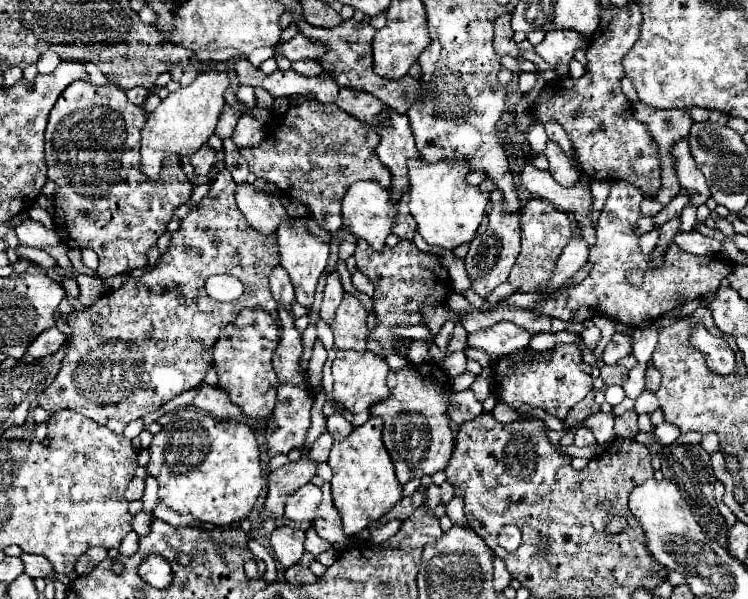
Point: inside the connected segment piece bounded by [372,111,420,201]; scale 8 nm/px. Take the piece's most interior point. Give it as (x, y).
(397, 145)

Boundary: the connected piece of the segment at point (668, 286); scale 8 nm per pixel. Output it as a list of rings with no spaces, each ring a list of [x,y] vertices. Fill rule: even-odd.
[[[628,181],[612,183],[610,197],[596,225],[598,241],[596,241],[596,247],[590,249],[592,271],[580,285],[558,291],[556,295],[554,291],[548,293],[548,299],[538,303],[538,307],[534,309],[536,313],[548,315],[560,321],[568,321],[576,313],[576,309],[584,305],[624,325],[644,327],[644,325],[650,325],[662,313],[674,309],[680,303],[680,299],[690,299],[690,297],[700,299],[718,289],[722,279],[726,279],[732,273],[732,265],[724,263],[716,255],[710,255],[710,257],[690,255],[678,249],[676,245],[670,245],[664,257],[664,263],[660,267],[650,265],[650,257],[644,257],[638,245],[640,237],[634,235],[636,221],[640,219],[642,199],[644,195],[640,193],[640,189],[636,189]]]

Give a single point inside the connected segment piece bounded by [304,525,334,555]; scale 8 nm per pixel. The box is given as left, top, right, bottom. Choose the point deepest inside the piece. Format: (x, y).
(316, 545)

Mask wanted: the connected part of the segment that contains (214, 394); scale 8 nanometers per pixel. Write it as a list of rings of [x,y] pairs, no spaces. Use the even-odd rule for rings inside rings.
[[[206,383],[198,387],[198,393],[192,399],[192,405],[206,413],[212,413],[212,417],[216,419],[240,419],[242,415],[240,407],[232,405],[232,401],[224,395],[220,387],[212,387]]]

